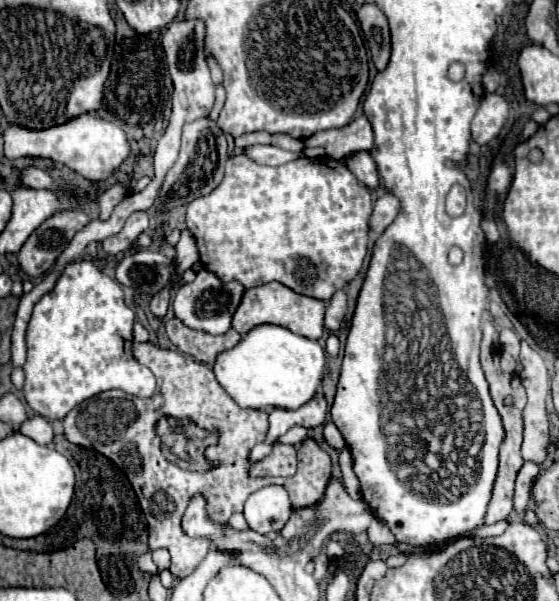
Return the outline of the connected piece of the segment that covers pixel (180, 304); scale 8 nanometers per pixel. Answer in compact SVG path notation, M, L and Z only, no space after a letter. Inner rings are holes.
M201 269L195 281L179 285L173 301L173 311L175 311L175 317L181 319L191 329L201 329L211 335L221 335L231 327L231 319L243 299L243 293L245 293L245 287L239 281L221 283L221 279L215 273Z

